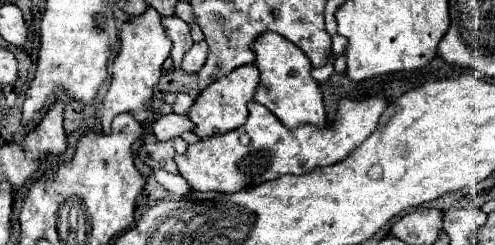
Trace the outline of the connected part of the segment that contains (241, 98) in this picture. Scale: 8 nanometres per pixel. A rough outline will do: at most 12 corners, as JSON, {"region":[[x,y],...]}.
{"region":[[244,64],[206,86],[188,118],[200,138],[246,122],[258,68]]}

